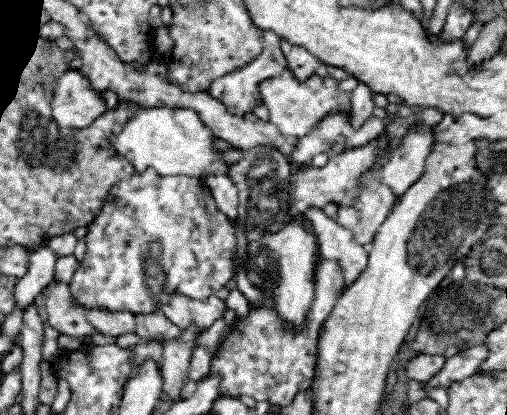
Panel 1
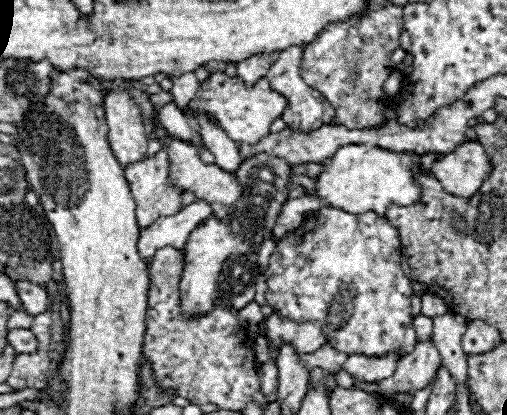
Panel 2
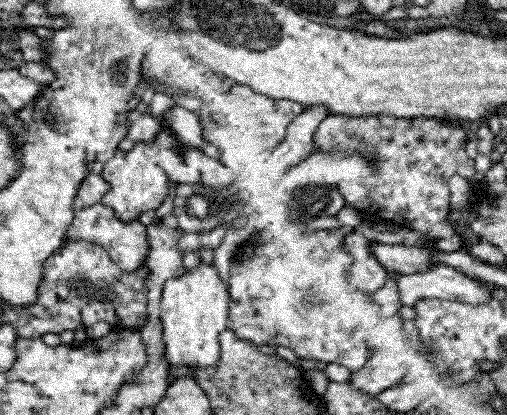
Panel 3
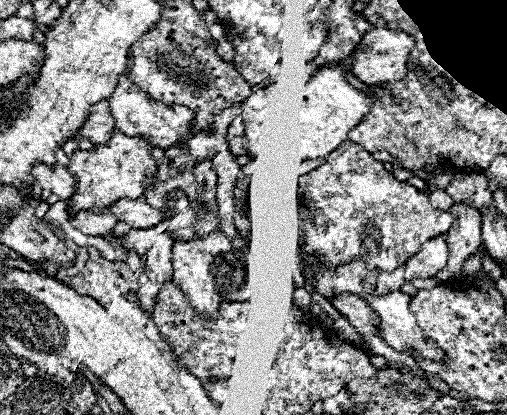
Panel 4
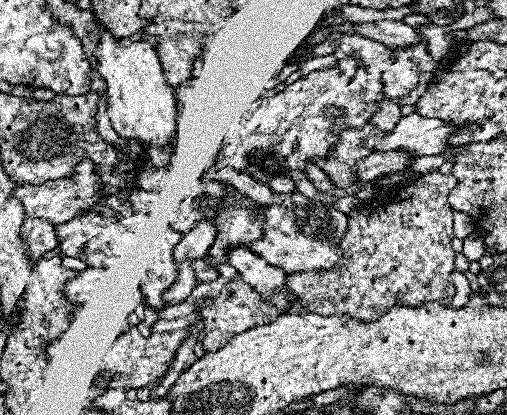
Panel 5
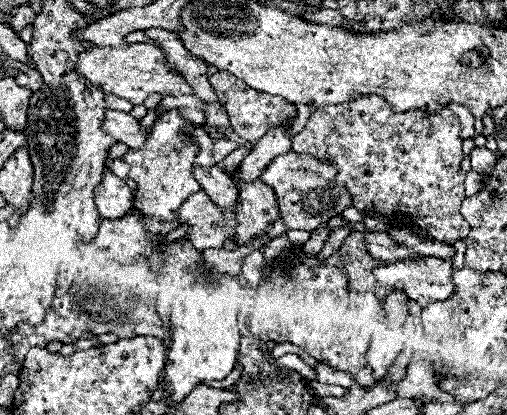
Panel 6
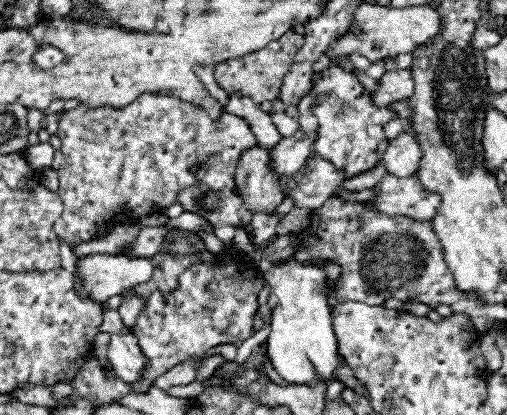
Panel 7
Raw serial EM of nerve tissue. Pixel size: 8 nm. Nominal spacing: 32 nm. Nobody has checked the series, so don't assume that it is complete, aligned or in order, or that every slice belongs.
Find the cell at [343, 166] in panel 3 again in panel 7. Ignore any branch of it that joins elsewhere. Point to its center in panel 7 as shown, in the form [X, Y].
[221, 199]

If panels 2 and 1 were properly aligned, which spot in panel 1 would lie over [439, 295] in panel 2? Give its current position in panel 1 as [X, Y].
[61, 230]

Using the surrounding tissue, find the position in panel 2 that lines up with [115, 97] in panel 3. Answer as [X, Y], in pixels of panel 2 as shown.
[155, 57]

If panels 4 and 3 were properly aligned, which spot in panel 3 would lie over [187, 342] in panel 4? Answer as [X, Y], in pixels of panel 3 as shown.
[369, 131]

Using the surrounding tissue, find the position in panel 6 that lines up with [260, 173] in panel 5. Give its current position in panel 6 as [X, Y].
[278, 249]

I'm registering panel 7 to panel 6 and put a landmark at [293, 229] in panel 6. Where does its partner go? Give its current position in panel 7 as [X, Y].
[230, 226]

